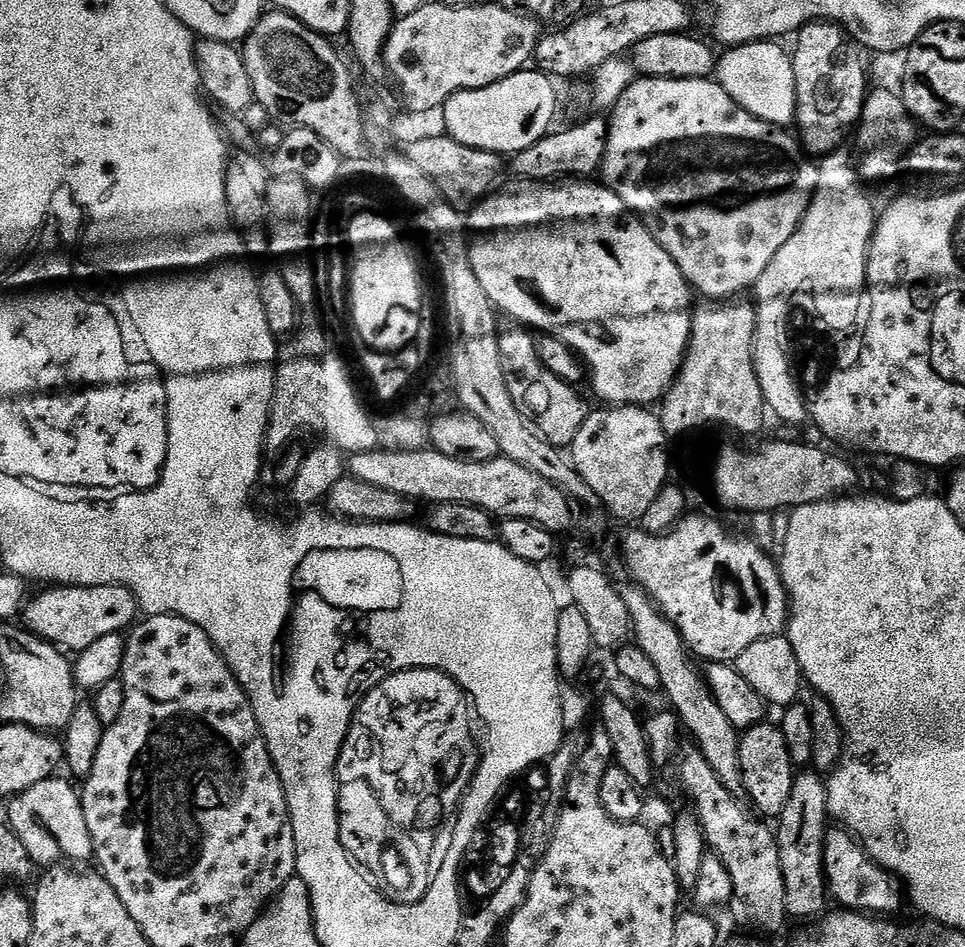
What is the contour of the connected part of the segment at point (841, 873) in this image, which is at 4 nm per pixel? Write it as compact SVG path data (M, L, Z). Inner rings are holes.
M847 830L829 831L824 840L824 879L828 883L828 890L833 901L837 900L841 909L857 914L896 914L902 900L902 884L891 872L887 872L880 864L876 863L867 852L861 841Z

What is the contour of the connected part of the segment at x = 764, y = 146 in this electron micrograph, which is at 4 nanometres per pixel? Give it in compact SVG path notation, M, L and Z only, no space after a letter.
M649 76L637 78L632 81L632 85L630 85L622 96L616 100L615 104L612 105L610 115L607 117L607 122L608 141L606 142L606 154L604 155L603 162L600 164L599 170L599 175L601 177L604 176L604 180L602 179L603 187L609 188L614 194L618 194L618 198L622 198L622 202L626 205L628 211L639 216L640 219L643 220L644 224L650 230L650 234L662 246L662 250L666 250L666 254L670 254L670 258L674 258L678 270L682 270L682 274L688 280L689 285L691 285L699 295L701 292L704 298L711 298L713 301L727 300L735 297L737 294L744 294L747 288L749 291L749 289L756 285L758 278L762 278L762 270L766 270L766 266L770 266L770 262L774 259L774 254L778 254L778 250L782 250L782 246L789 240L790 234L794 234L794 230L802 222L802 218L806 214L806 210L814 198L814 190L818 186L818 167L806 155L805 149L798 143L797 137L795 135L787 136L787 134L784 133L787 131L785 131L783 127L767 124L764 120L754 118L754 114L750 114L745 108L738 106L738 102L734 102L734 98L730 98L730 94L726 94L724 87L712 78L705 78L702 80L671 80L670 78L650 78Z

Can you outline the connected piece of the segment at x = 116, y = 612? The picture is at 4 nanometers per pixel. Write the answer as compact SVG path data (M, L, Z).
M117 584L89 588L48 586L43 590L45 592L40 592L37 596L35 593L24 605L23 627L35 636L41 636L48 643L72 654L86 650L86 646L98 642L98 638L107 634L121 633L129 629L140 612L139 601L133 592Z

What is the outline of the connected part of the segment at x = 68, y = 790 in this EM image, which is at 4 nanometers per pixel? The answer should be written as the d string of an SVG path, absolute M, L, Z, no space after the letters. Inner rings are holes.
M53 778L43 780L30 790L11 797L7 801L8 817L6 823L14 834L26 846L33 865L56 866L61 862L93 859L90 829L86 826L86 814L82 810L80 792L71 784L73 781Z

